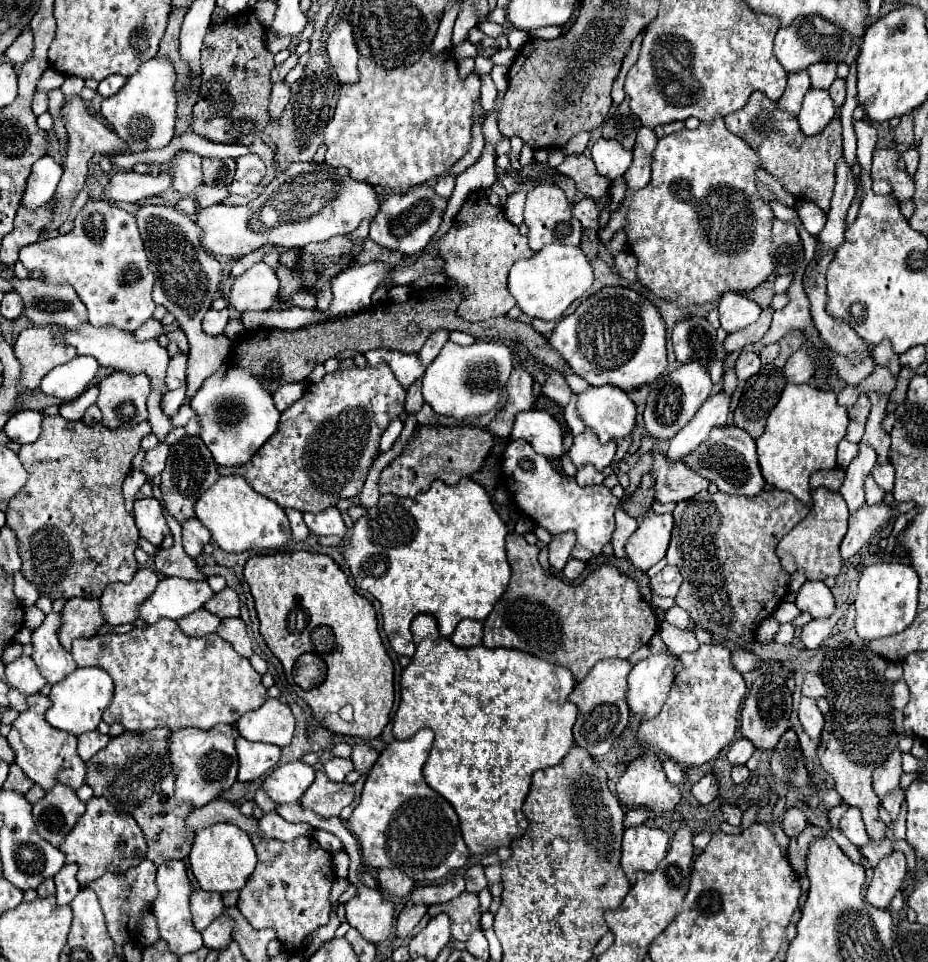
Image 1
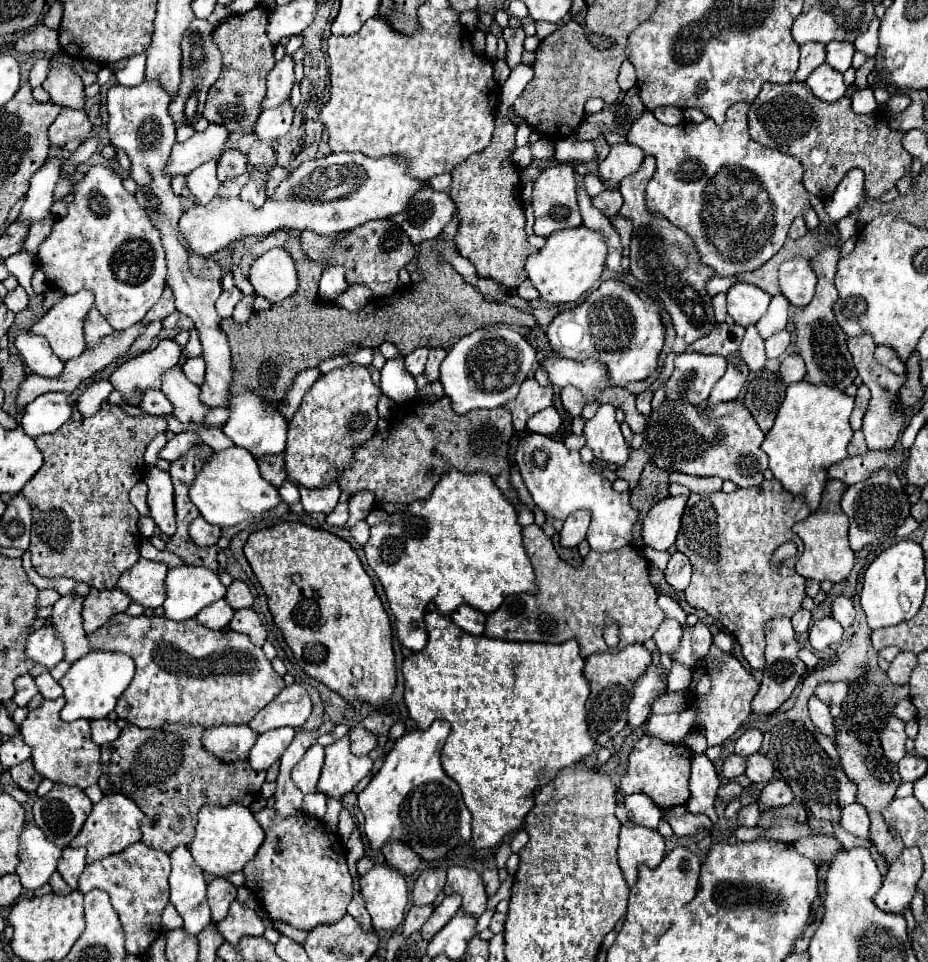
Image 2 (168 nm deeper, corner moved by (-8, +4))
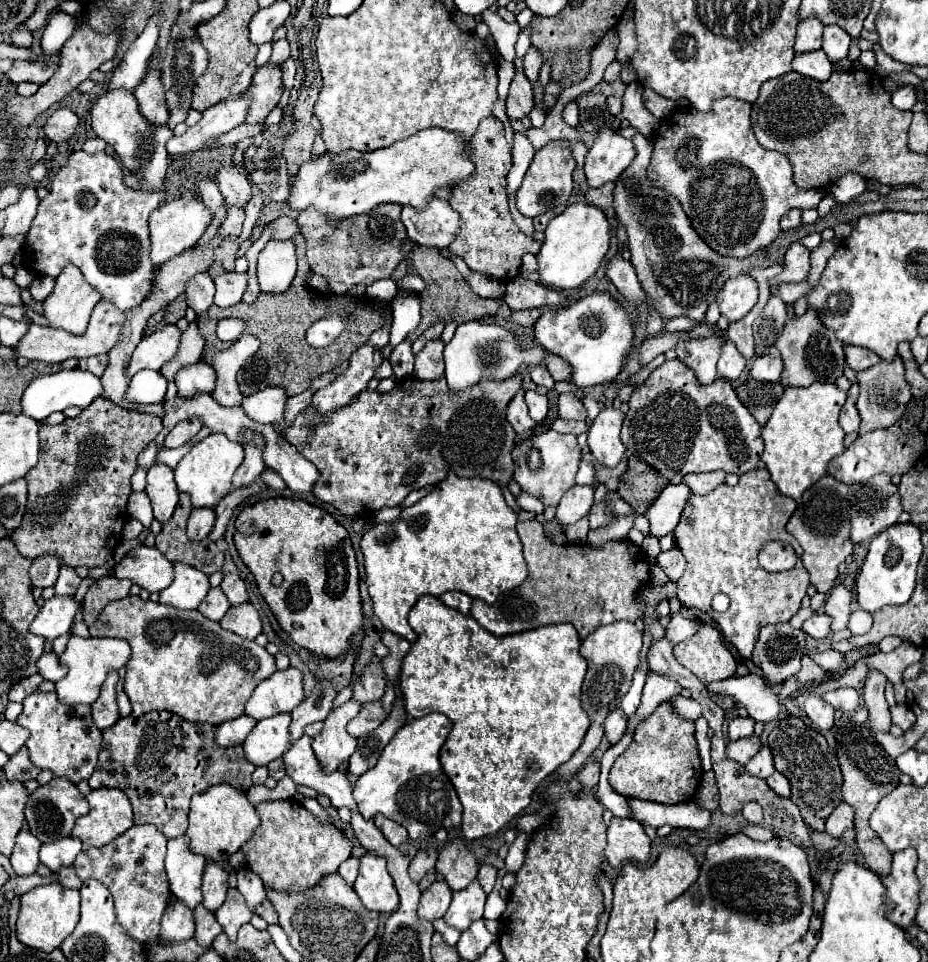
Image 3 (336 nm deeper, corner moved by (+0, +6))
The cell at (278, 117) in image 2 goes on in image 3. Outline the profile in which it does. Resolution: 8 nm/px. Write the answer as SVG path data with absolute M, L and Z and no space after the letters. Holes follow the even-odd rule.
M239 124L235 126L229 134L223 134L213 146L235 146L237 142L245 140L245 138L255 138L257 134L261 134L265 130L265 124L253 124L253 126L247 126L247 124Z

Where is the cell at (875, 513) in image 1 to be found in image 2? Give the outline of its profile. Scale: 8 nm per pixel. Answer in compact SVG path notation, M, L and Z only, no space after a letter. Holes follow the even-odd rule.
M879 470L875 476L849 486L841 498L841 508L849 516L849 542L853 550L861 550L867 544L883 544L895 536L895 530L909 516L909 496L903 490L901 478L895 472Z

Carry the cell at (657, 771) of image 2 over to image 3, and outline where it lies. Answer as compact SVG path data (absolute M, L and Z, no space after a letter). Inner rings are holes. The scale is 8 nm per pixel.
M663 702L647 720L643 720L627 750L613 762L609 784L617 794L627 798L651 800L661 804L689 802L699 788L703 776L701 760L695 742L695 724L673 714L671 706Z

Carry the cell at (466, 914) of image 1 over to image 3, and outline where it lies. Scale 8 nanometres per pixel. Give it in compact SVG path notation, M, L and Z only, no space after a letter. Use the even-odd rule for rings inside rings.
M451 840L437 860L437 872L445 878L451 890L463 890L477 878L479 864L475 856L463 846L461 840Z

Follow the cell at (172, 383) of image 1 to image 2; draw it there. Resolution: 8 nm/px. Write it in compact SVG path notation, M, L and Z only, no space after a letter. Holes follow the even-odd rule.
M201 356L197 358L189 358L185 364L183 364L183 374L197 386L203 384L203 378L205 378L205 360Z

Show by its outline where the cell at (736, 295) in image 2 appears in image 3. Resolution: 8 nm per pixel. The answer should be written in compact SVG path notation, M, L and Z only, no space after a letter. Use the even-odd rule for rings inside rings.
M737 276L725 282L717 296L717 304L721 314L727 316L729 322L737 322L753 310L753 306L757 304L757 296L757 282L749 276Z

